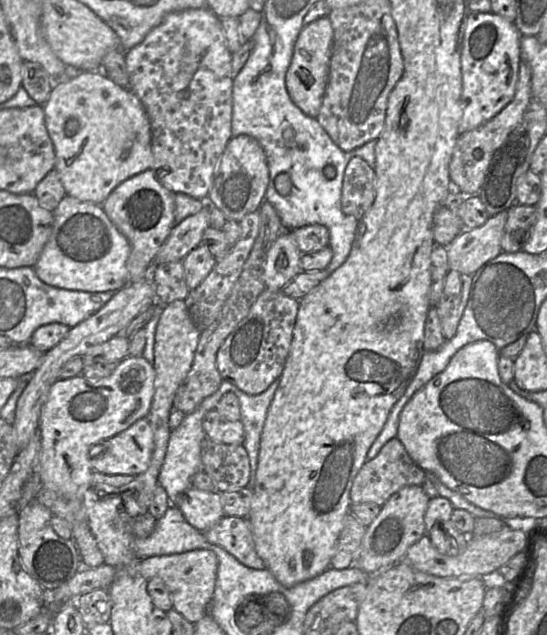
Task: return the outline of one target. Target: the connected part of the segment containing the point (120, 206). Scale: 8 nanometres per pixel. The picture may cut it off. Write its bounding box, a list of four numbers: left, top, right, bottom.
[101,169,175,283]

